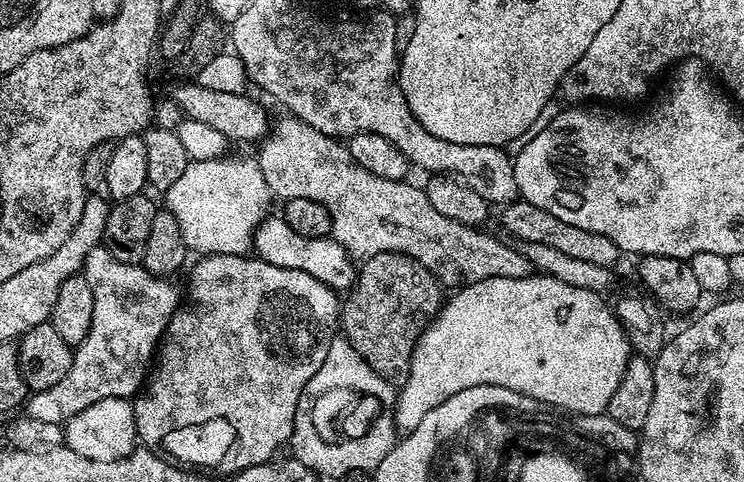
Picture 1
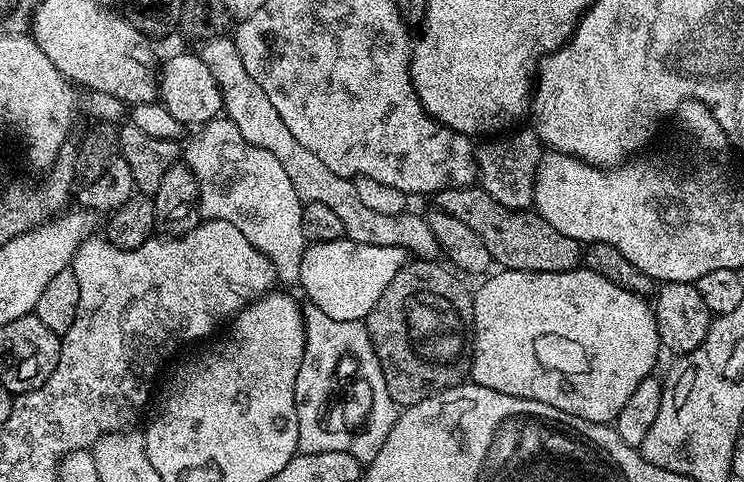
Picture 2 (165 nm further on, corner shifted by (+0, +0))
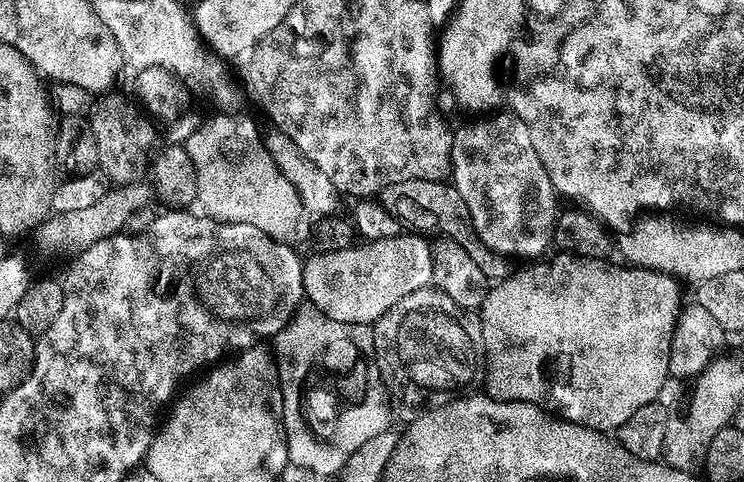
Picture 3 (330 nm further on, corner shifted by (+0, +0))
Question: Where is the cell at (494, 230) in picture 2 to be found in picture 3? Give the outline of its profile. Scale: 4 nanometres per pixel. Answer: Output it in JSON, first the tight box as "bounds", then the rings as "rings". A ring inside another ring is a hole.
{"bounds":[378,180,513,282],"rings":[[[407,180],[386,186],[378,194],[378,202],[386,212],[396,217],[405,229],[416,234],[423,234],[428,238],[444,237],[462,246],[470,258],[474,258],[478,270],[486,274],[489,282],[499,282],[513,275],[509,257],[499,256],[494,250],[490,250],[478,238],[478,234],[472,225],[472,219],[466,208],[466,202],[462,202],[462,194],[452,187],[451,183],[443,180]]]}

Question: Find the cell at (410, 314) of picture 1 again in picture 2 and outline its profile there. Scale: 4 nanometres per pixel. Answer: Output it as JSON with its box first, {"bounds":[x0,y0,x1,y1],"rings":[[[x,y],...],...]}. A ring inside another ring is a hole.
{"bounds":[366,258,476,406],"rings":[[[423,258],[405,263],[390,286],[382,290],[382,298],[378,298],[374,310],[370,310],[366,317],[368,336],[372,339],[382,374],[386,378],[386,390],[397,406],[417,404],[422,402],[422,398],[430,398],[436,392],[463,384],[469,379],[472,370],[476,331],[472,305],[474,296],[470,288],[468,292],[467,286],[459,280],[461,277],[451,267],[441,264],[436,260]]]}

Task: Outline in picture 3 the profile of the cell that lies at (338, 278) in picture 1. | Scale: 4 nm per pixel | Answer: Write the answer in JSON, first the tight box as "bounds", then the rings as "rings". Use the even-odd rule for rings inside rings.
{"bounds":[304,234,433,326],"rings":[[[401,234],[386,240],[360,242],[346,250],[316,252],[312,257],[307,257],[304,260],[304,295],[311,307],[317,308],[334,322],[371,326],[378,318],[382,318],[382,314],[402,302],[406,294],[414,294],[414,290],[429,287],[433,274],[431,243],[420,234]]]}

